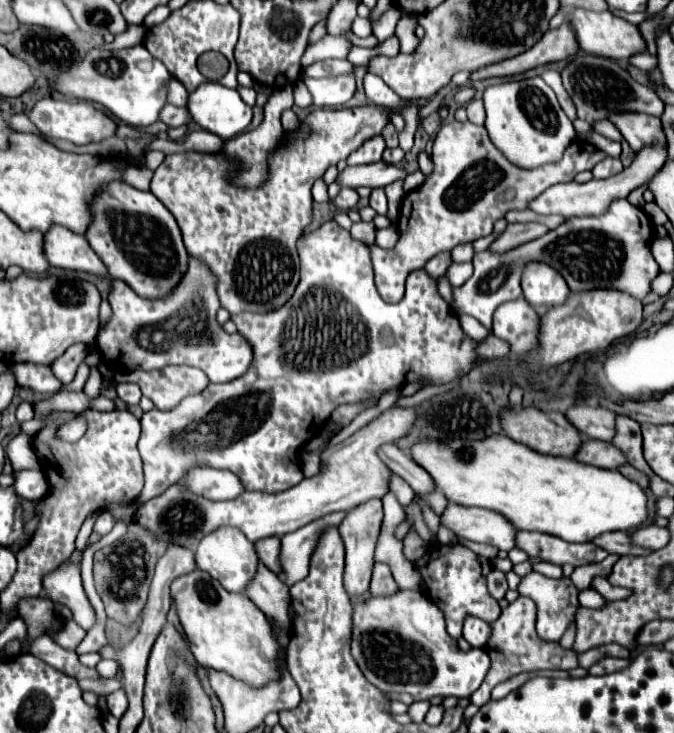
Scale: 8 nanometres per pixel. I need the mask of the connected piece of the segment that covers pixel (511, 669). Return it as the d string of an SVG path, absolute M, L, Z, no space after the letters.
M518 597L514 603L510 603L506 609L502 609L500 617L490 627L492 627L492 637L486 643L486 651L492 659L492 667L488 669L484 683L470 697L470 701L478 707L490 699L490 691L498 683L502 683L518 673L538 671L538 669L574 669L574 667L578 667L578 653L576 651L564 649L560 643L548 643L536 635L534 601L528 597Z

